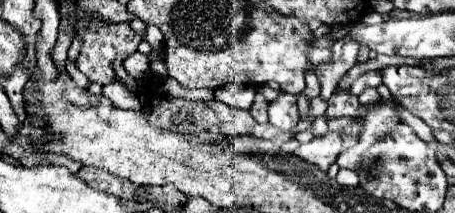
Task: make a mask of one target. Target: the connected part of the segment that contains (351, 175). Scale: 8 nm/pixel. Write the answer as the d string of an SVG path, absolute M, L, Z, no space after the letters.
M339 169L337 181L339 181L341 185L357 187L357 185L359 185L359 173L357 173L357 171L351 171L351 169Z

